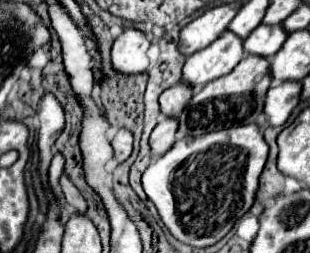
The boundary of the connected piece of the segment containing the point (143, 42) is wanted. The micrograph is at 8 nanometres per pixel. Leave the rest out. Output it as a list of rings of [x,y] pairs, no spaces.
[[[127,28],[111,48],[111,64],[117,74],[143,74],[149,68],[149,42],[141,30]]]

